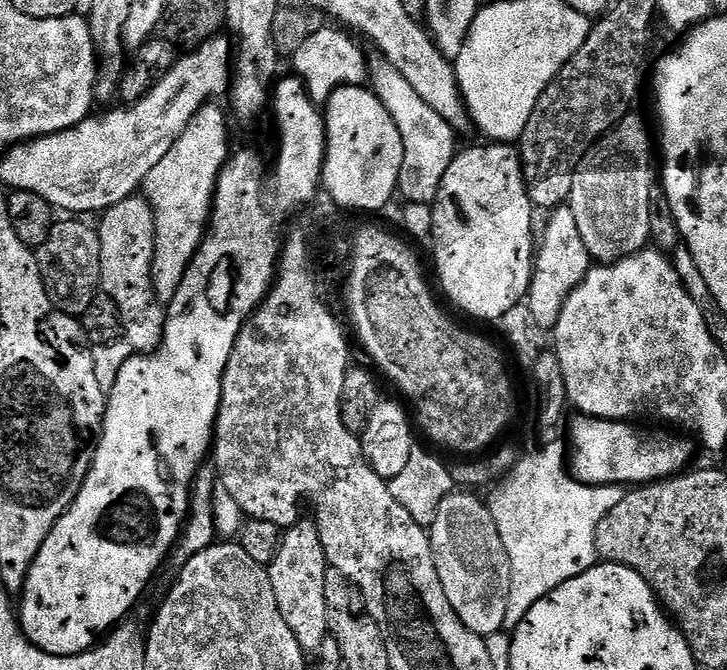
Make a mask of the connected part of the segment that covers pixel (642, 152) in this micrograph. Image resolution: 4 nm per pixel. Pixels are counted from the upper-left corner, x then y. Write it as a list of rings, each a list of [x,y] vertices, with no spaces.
[[[636,115],[625,116],[589,148],[567,203],[578,221],[586,250],[600,264],[616,264],[635,252],[643,252],[651,241],[650,196],[658,184],[652,169],[654,136],[648,133],[643,118]]]

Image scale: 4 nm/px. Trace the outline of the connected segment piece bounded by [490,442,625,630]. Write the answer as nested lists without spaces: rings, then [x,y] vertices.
[[[563,443],[546,444],[537,447],[537,452],[529,456],[521,455],[517,464],[508,475],[495,485],[490,507],[492,517],[498,526],[498,534],[502,534],[502,542],[506,546],[506,554],[512,567],[510,582],[510,602],[506,606],[506,622],[504,628],[515,630],[530,614],[530,606],[544,596],[549,596],[562,582],[590,570],[596,563],[596,531],[598,522],[622,502],[625,489],[619,484],[583,484],[566,467],[566,448]]]

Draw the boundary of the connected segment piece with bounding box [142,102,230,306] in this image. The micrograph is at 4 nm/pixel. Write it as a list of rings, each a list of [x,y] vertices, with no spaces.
[[[219,103],[205,104],[186,126],[182,138],[174,142],[170,154],[150,170],[143,182],[142,195],[148,201],[156,223],[156,256],[152,259],[152,284],[160,303],[171,304],[174,294],[190,262],[204,242],[204,234],[212,214],[212,197],[216,194],[216,179],[228,161],[228,124]]]

